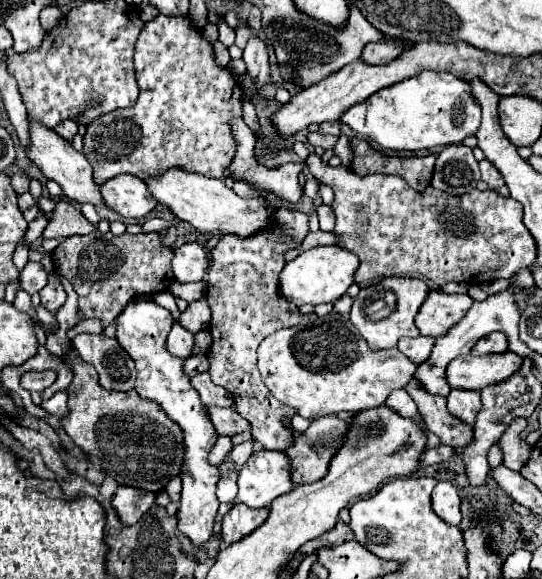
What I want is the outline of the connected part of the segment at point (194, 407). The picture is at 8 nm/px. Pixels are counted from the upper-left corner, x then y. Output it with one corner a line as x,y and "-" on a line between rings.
131,301
115,319
115,325
117,325
115,339
135,361
135,367
137,367
135,391
143,399
151,399
159,403
161,409
167,413
167,417
173,423
177,423
183,431
185,457
183,457
181,475
179,475
183,481
183,489
181,489
177,519
179,519
179,529
195,545
203,545
213,533
213,521
219,509
219,499
215,495
215,489
217,489
221,471
217,465
209,463
209,451
213,449
219,435
213,429
213,421
209,421
209,413
205,405
201,403
201,397
197,397
197,391
193,389
189,375
185,375
185,369
183,369
185,361
181,361
179,357
173,357
165,349
165,339
173,323
175,323
175,317
169,309
159,307
153,301

